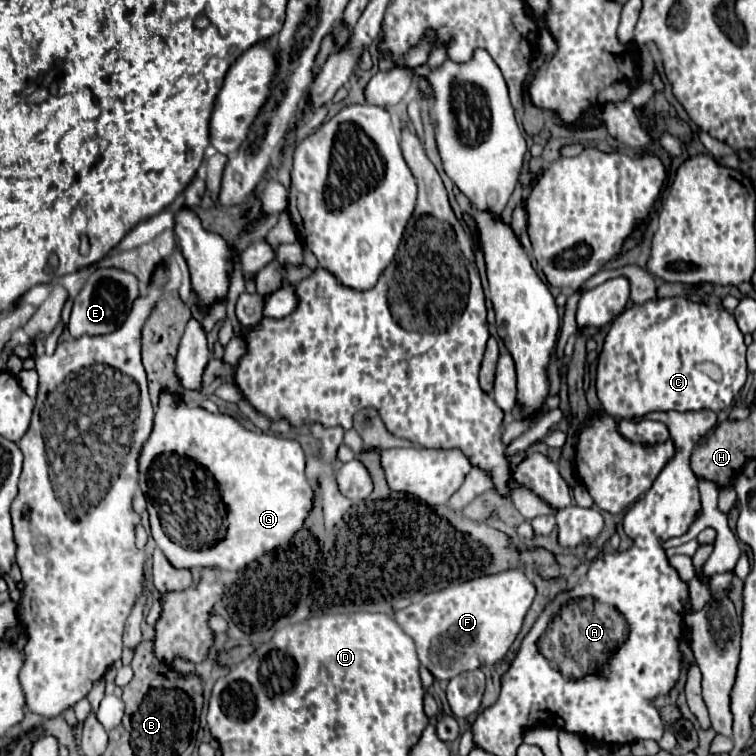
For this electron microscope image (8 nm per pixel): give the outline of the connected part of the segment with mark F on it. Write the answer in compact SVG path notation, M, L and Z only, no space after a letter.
M515 568L431 592L419 602L397 610L393 618L415 640L419 662L433 678L449 680L465 670L501 660L515 642L533 598L535 586L523 570Z

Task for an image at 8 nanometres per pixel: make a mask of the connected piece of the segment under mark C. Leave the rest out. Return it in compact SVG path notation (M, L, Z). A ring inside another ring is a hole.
M663 298L649 300L641 306L631 306L623 310L613 322L605 336L603 350L597 360L597 398L603 410L615 420L633 420L647 416L651 412L687 412L687 410L725 410L733 404L733 398L745 384L747 364L745 364L745 342L743 334L727 310L709 308L705 304L691 302L687 298ZM705 366L715 366L719 378L715 380L705 372Z

